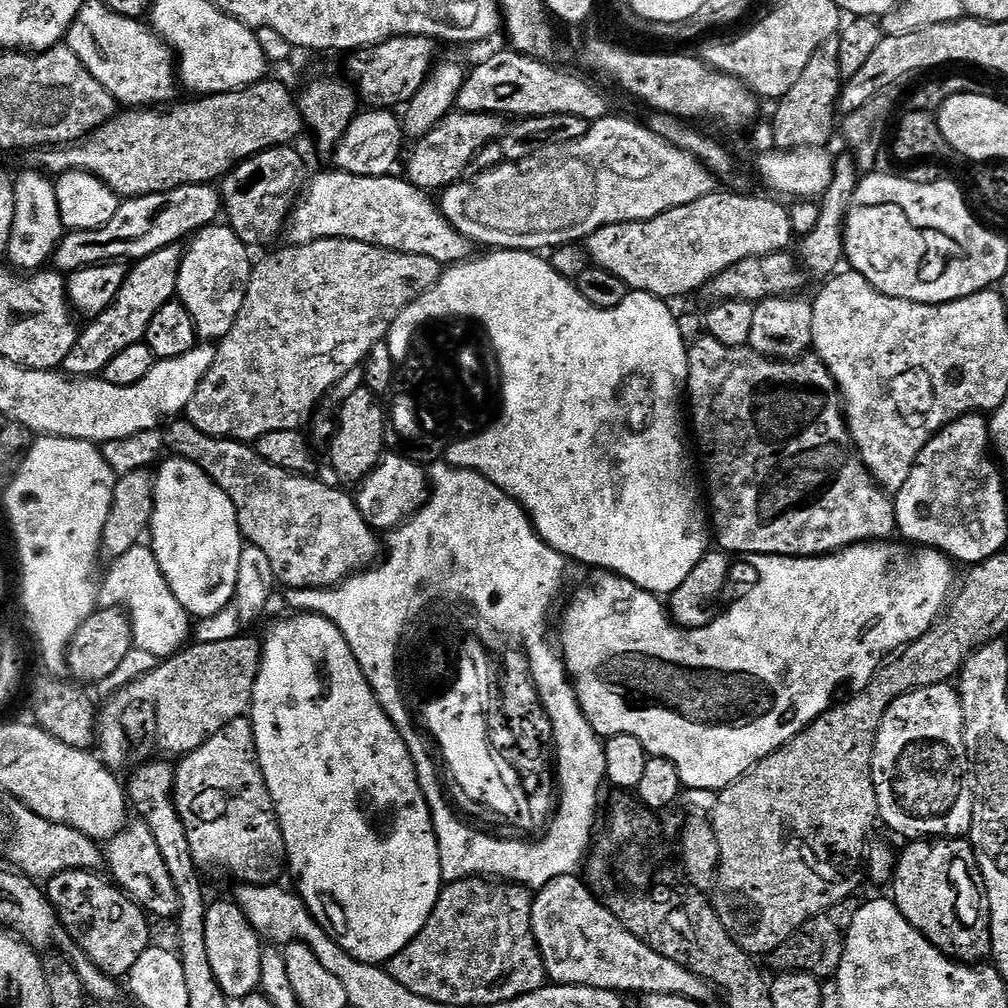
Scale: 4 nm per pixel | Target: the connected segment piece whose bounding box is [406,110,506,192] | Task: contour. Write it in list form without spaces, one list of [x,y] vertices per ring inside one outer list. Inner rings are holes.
[[[453,110],[444,120],[412,144],[406,178],[424,191],[441,191],[461,179],[469,171],[467,168],[471,167],[475,156],[488,144],[503,140],[505,133],[506,120],[503,116]]]

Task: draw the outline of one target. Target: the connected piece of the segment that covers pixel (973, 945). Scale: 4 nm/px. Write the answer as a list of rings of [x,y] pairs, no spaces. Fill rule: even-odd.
[[[916,838],[911,841],[912,844],[904,853],[899,853],[896,861],[896,870],[890,881],[891,899],[894,901],[896,909],[904,915],[906,922],[910,922],[910,926],[914,926],[914,930],[918,930],[929,940],[938,951],[943,952],[945,956],[957,962],[980,962],[980,960],[989,955],[990,945],[992,943],[992,933],[988,931],[988,898],[984,894],[984,882],[980,878],[980,867],[976,861],[976,854],[972,851],[972,845],[964,838]]]

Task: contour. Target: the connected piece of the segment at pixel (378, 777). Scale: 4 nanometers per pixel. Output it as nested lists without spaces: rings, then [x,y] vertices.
[[[292,614],[289,620],[280,620],[262,640],[262,655],[258,678],[252,691],[250,719],[256,743],[257,762],[265,776],[270,798],[276,810],[282,838],[285,840],[287,867],[292,868],[296,879],[295,891],[304,900],[308,912],[324,931],[336,941],[339,948],[355,959],[366,964],[383,965],[392,960],[411,941],[416,939],[426,926],[430,914],[440,897],[442,879],[439,870],[438,842],[432,825],[430,810],[426,798],[416,780],[415,764],[408,752],[407,743],[399,742],[402,736],[391,725],[388,715],[380,707],[380,700],[372,692],[368,680],[362,674],[346,638],[330,622],[321,616],[311,614]]]

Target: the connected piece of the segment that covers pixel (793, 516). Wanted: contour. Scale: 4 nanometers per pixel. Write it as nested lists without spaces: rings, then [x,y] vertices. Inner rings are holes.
[[[707,334],[701,335],[701,340],[691,341],[688,349],[688,382],[686,385],[686,400],[692,403],[692,420],[690,416],[690,428],[696,431],[696,444],[700,447],[700,456],[704,459],[704,476],[708,479],[708,488],[706,484],[706,504],[710,509],[710,528],[714,533],[714,540],[716,540],[721,549],[725,553],[734,554],[734,552],[748,552],[749,557],[754,556],[826,556],[829,552],[840,552],[843,548],[852,548],[856,544],[870,544],[873,542],[884,542],[889,538],[891,532],[897,531],[896,526],[896,506],[893,497],[885,492],[883,488],[877,484],[876,479],[868,473],[868,468],[864,464],[859,452],[854,450],[852,443],[852,436],[848,432],[848,422],[844,419],[844,402],[840,399],[840,387],[836,385],[836,379],[830,374],[830,370],[823,364],[819,356],[815,354],[805,354],[791,362],[782,360],[772,360],[768,356],[758,354],[753,348],[727,348],[717,342],[714,337]]]

